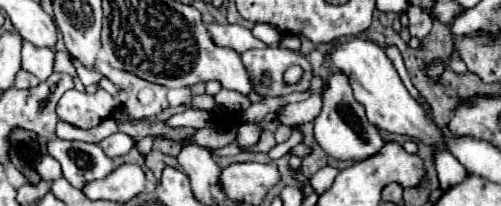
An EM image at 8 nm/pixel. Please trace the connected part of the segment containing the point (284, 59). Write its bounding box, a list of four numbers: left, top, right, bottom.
[240,46,312,96]

